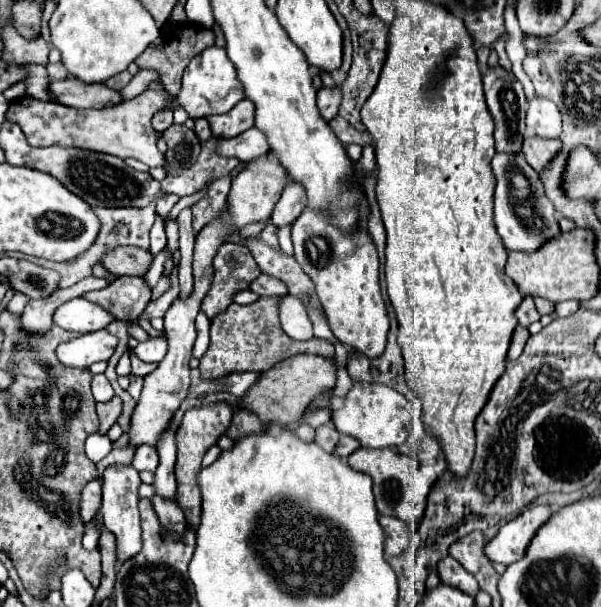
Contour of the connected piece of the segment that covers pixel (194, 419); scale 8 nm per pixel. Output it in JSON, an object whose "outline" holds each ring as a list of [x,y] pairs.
{"outline":[[[210,403],[204,405],[200,409],[192,409],[186,411],[184,421],[180,425],[180,429],[176,431],[176,449],[178,449],[178,457],[176,457],[176,483],[178,483],[178,491],[176,491],[176,503],[180,505],[180,509],[186,515],[186,523],[188,527],[198,527],[200,523],[200,513],[202,513],[202,497],[200,497],[200,489],[196,485],[196,477],[202,469],[202,457],[204,453],[218,443],[218,439],[226,433],[226,429],[230,427],[232,421],[232,407],[228,403]]]}

